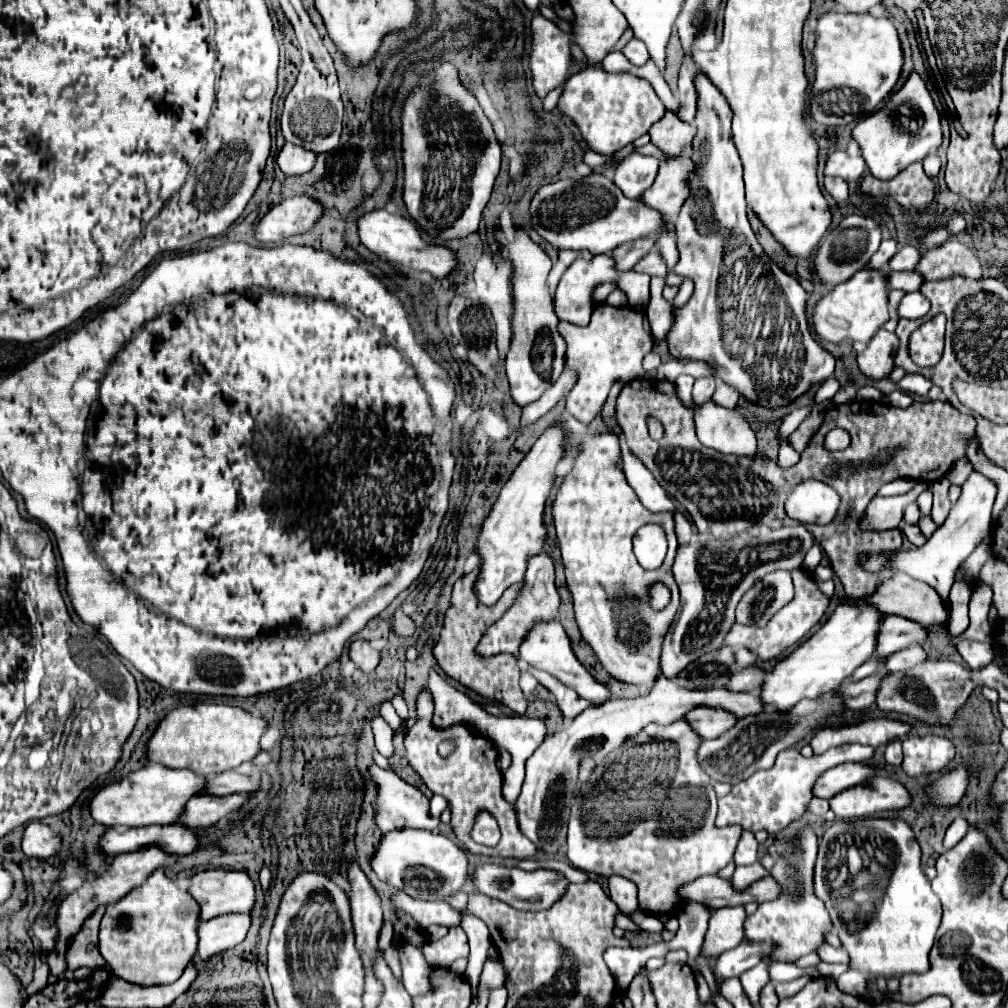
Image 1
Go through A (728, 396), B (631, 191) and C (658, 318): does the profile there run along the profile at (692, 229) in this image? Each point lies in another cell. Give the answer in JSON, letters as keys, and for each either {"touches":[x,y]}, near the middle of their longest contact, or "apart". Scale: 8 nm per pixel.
{"A":{"touches":[730,385]},"B":"apart","C":{"touches":[671,322]}}

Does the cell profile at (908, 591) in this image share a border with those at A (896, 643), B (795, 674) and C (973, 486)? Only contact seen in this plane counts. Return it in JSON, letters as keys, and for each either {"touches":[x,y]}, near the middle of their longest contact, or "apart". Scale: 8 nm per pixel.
{"A":{"touches":[907,619]},"B":{"touches":[872,606]},"C":{"touches":[925,583]}}

